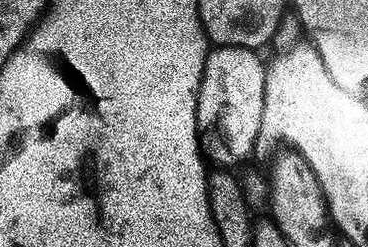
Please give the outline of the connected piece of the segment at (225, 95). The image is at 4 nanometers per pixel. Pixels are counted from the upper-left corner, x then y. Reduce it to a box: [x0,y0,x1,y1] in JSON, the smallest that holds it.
[197,46,265,169]

